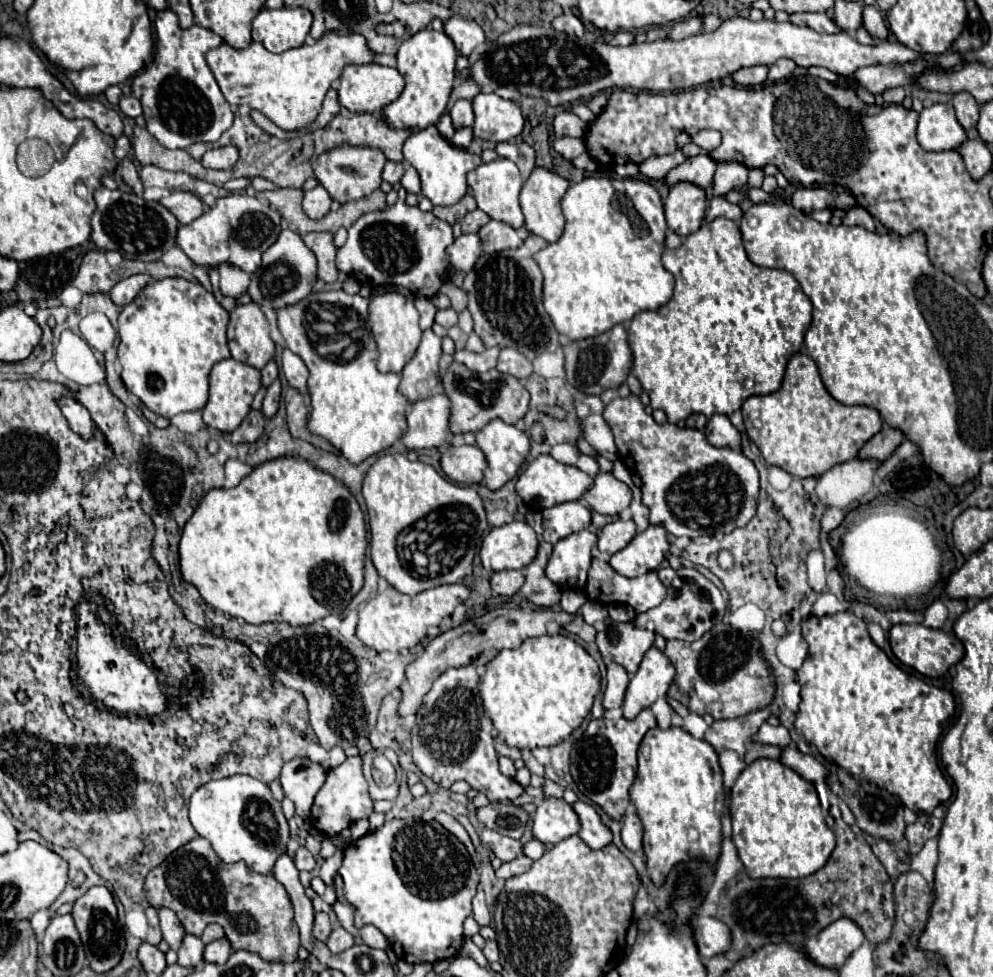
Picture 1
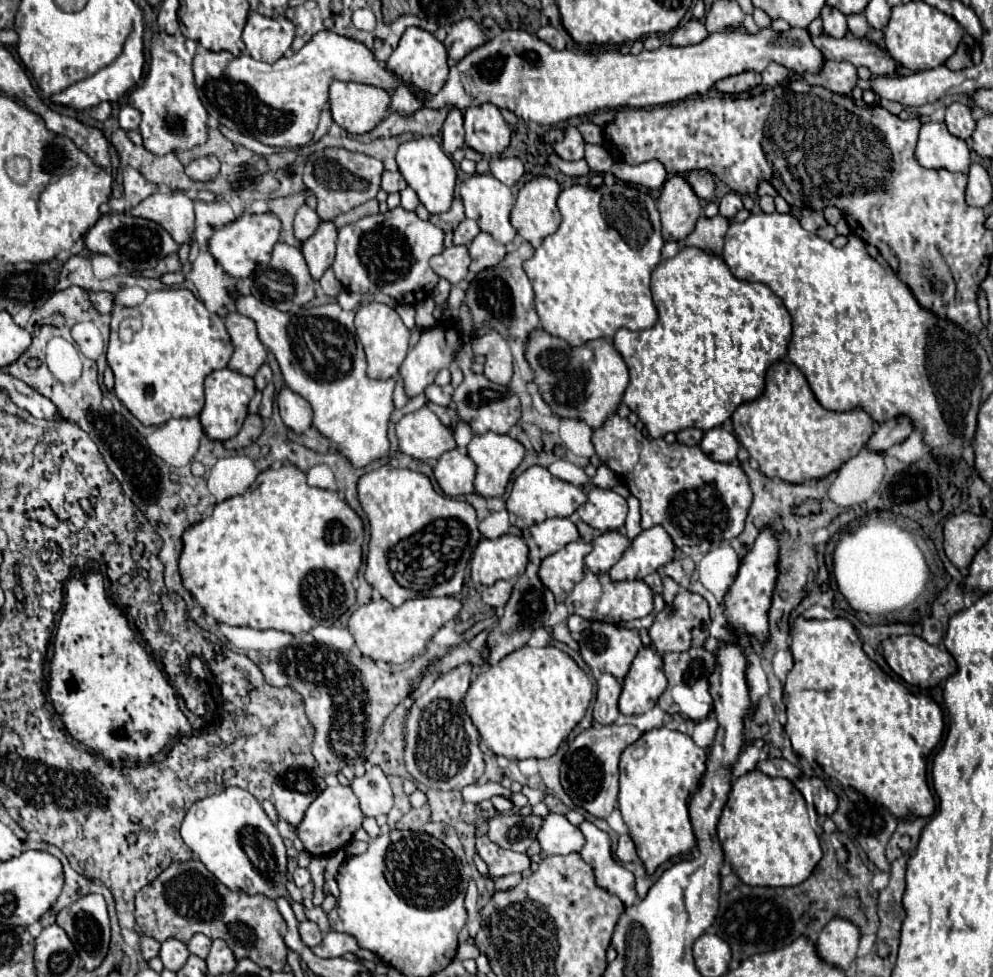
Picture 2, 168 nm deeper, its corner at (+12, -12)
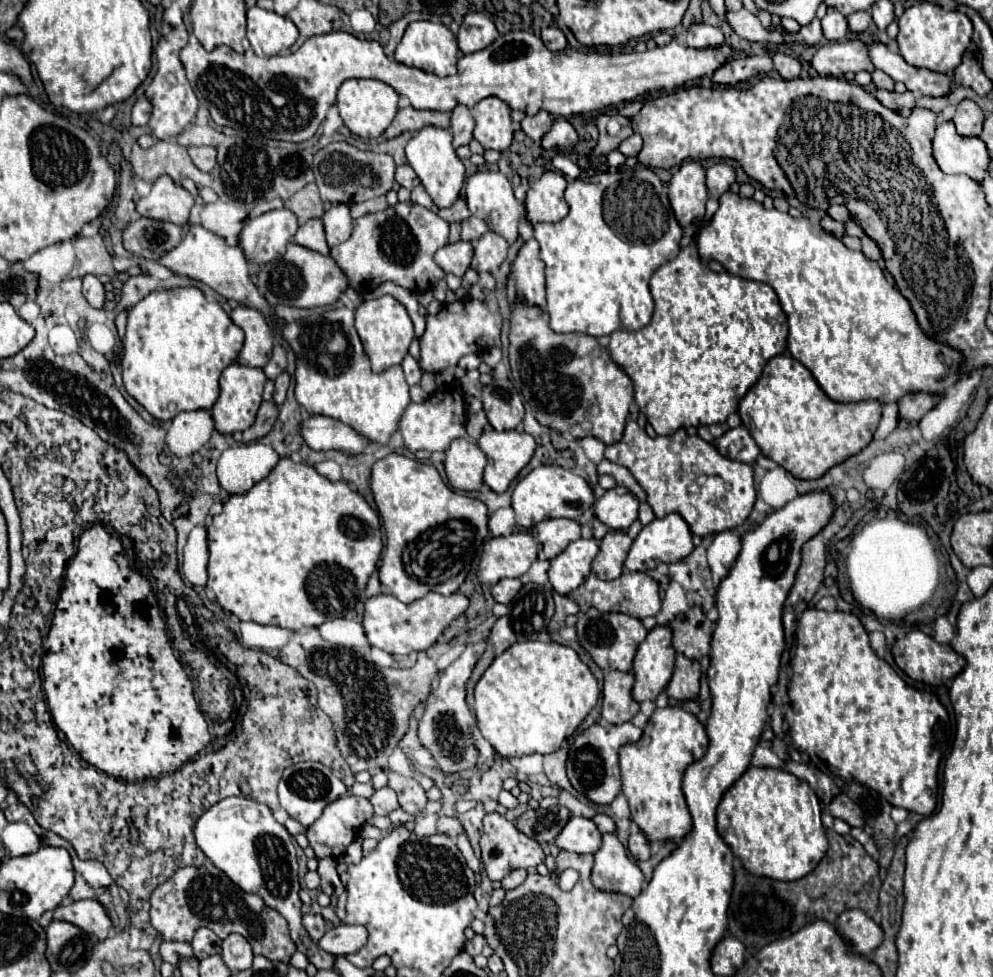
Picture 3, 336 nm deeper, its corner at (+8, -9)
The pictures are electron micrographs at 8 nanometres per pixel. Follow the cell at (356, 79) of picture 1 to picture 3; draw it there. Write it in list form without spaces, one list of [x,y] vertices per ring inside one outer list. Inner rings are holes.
[[[345,80],[337,92],[337,108],[343,124],[363,140],[377,138],[385,132],[397,114],[399,94],[385,82],[379,80]]]

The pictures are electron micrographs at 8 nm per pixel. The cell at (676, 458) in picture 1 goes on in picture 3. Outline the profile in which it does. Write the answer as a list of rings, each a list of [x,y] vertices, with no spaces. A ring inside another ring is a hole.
[[[627,422],[623,438],[605,448],[605,458],[629,468],[633,478],[647,492],[647,504],[657,518],[671,512],[681,514],[695,536],[711,536],[741,526],[755,504],[753,468],[749,464],[723,458],[713,444],[699,436],[689,436],[683,428],[671,436],[649,438],[637,422]],[[703,478],[703,484],[695,482]]]

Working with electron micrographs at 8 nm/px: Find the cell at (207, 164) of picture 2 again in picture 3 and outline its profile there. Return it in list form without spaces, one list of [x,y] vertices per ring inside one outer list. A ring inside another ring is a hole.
[[[191,146],[189,156],[201,172],[211,172],[217,162],[217,152],[211,146]]]

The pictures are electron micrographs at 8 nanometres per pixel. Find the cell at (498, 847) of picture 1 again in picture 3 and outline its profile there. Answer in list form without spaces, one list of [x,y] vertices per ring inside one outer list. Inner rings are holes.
[[[493,812],[483,818],[483,834],[481,834],[481,852],[483,852],[483,864],[487,870],[489,880],[503,880],[511,870],[517,868],[531,868],[545,860],[545,854],[533,838],[527,838],[521,834],[511,822],[507,822],[501,814]]]

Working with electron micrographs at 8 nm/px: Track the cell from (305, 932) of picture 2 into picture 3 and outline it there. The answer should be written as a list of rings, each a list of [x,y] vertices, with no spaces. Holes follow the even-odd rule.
[[[307,914],[303,916],[303,926],[309,932],[313,942],[319,942],[319,938],[325,934],[325,920],[317,914]]]

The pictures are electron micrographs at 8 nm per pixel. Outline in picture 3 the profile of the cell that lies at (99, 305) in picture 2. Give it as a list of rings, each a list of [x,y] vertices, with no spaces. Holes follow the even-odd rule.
[[[85,276],[83,278],[83,296],[93,308],[103,308],[105,304],[105,286],[97,276]]]

